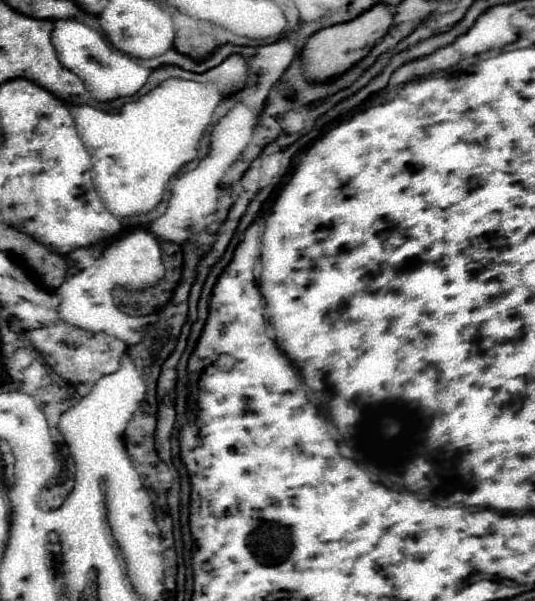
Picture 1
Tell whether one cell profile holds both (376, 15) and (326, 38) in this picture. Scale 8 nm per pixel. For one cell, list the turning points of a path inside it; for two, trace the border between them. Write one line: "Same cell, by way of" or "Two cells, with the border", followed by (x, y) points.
Same cell, by way of (352, 30)

